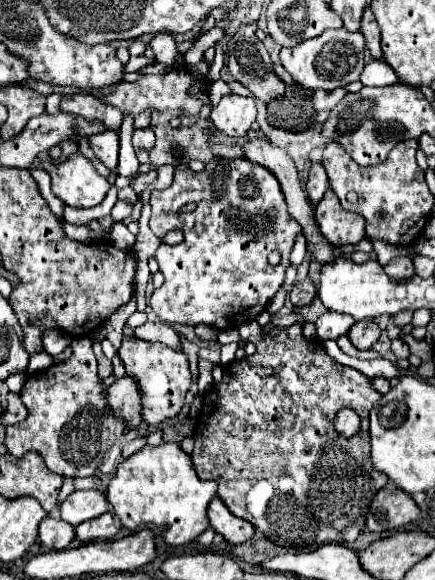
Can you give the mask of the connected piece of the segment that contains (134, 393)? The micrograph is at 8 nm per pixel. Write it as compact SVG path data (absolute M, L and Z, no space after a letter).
M130 376L116 380L112 386L106 388L106 404L110 414L118 420L126 422L126 428L138 428L140 424L140 390Z

